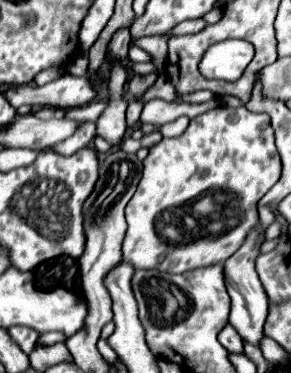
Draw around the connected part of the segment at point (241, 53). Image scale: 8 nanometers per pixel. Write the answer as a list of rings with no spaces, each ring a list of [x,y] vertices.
[[[229,39],[208,48],[199,63],[199,71],[206,79],[238,81],[244,67],[252,61],[252,45],[243,39]]]

